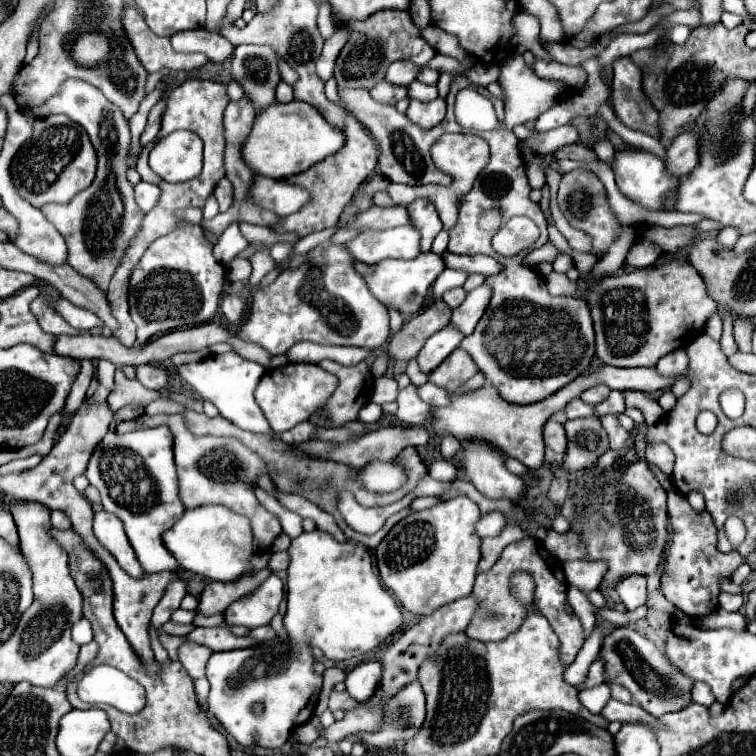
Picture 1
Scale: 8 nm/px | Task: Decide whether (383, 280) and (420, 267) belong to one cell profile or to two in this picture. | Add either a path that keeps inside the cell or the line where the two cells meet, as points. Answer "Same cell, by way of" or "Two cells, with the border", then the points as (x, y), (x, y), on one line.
Same cell, by way of (402, 277)

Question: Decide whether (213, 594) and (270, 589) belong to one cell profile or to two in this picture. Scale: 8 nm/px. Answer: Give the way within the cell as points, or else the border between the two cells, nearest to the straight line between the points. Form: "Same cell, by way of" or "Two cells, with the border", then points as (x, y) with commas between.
Two cells, with the border (225, 614), (225, 610), (234, 601), (255, 591), (256, 587), (259, 587), (273, 573)

